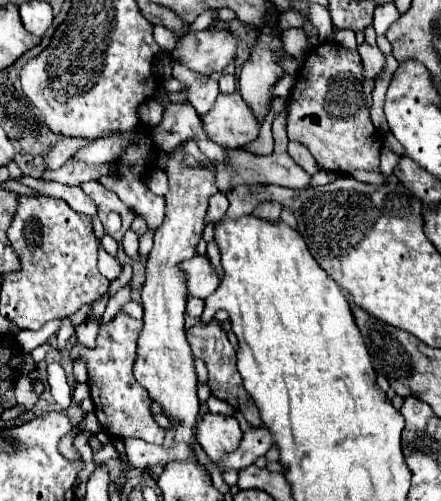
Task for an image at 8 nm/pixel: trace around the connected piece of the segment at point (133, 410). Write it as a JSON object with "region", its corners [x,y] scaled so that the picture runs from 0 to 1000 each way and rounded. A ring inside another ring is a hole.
{"region":[[[268,623],[249,643],[227,651],[213,695],[195,695],[181,683],[172,683],[159,695],[159,715],[163,723],[186,719],[195,727],[213,822],[240,866],[268,874],[322,874],[345,886],[367,886],[376,854],[363,854],[349,842],[349,830],[340,822],[345,794],[299,747],[299,731],[308,719],[308,679],[317,671],[317,659],[317,639],[295,635],[286,623]]]}

